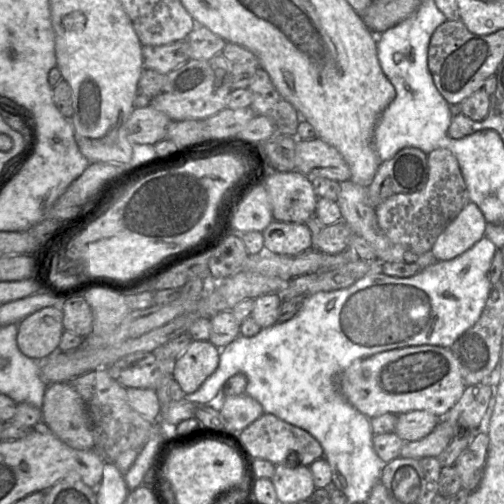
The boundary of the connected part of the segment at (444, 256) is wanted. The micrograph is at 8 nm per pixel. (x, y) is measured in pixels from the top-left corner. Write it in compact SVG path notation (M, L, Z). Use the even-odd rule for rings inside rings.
M469 202L438 236L431 251L437 261L452 260L485 237L487 221L479 207Z

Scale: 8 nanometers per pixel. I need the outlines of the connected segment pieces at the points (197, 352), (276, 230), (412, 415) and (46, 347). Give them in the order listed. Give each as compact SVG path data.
M193 341L176 359L174 380L186 394L197 391L216 371L221 349L210 341Z
M273 220L263 231L264 247L281 255L298 255L313 247L313 237L305 223Z
M425 410L399 414L394 432L405 442L421 440L439 424L441 418Z
M60 305L46 307L18 323L17 346L28 358L45 360L58 350L63 332Z

